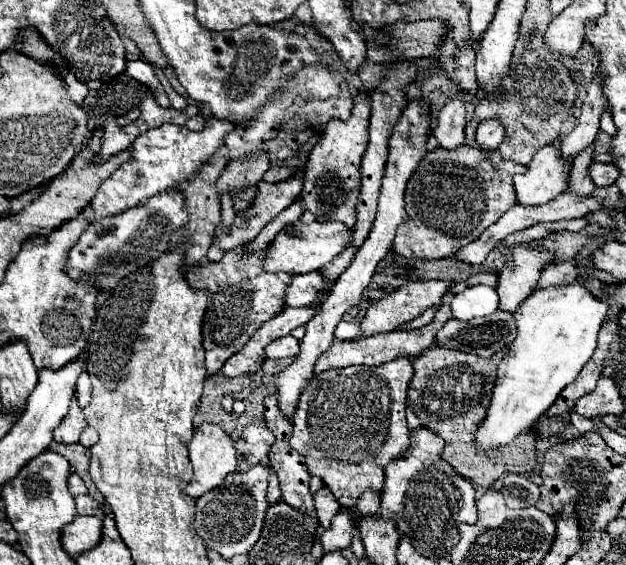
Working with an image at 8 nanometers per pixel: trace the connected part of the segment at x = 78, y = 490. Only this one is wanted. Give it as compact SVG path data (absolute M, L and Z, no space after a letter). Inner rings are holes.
M73 473L71 477L69 477L69 491L73 493L73 497L77 497L77 495L83 495L83 493L87 493L87 487L85 487L85 483L83 483L83 479L77 475L77 473Z

